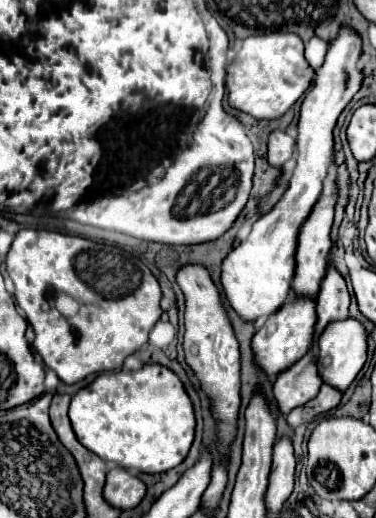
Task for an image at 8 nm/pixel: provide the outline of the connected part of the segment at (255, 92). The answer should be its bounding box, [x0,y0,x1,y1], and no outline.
[227,31,313,119]

